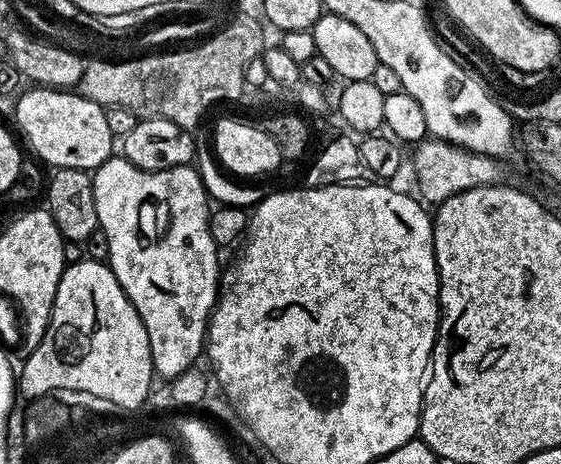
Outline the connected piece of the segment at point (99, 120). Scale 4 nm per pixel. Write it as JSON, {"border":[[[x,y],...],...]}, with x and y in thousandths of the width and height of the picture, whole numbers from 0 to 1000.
{"border":[[[116,190],[48,194],[29,213],[29,278],[45,287],[53,319],[91,358],[89,362],[109,360],[164,371],[191,343],[203,338],[205,282],[191,276],[187,231],[155,216],[141,198],[125,198]]]}

